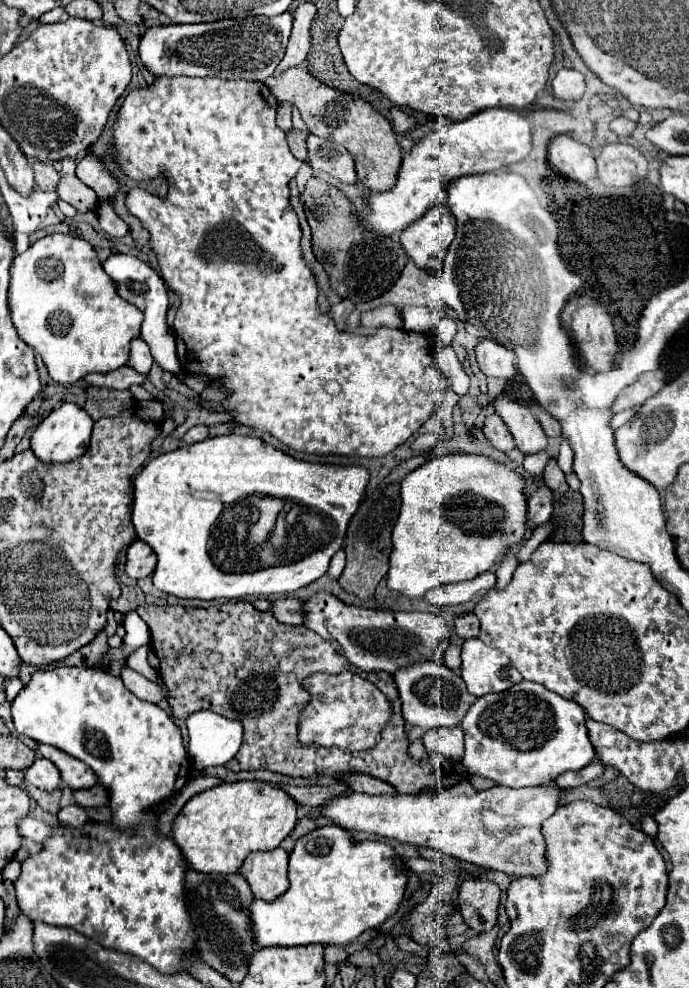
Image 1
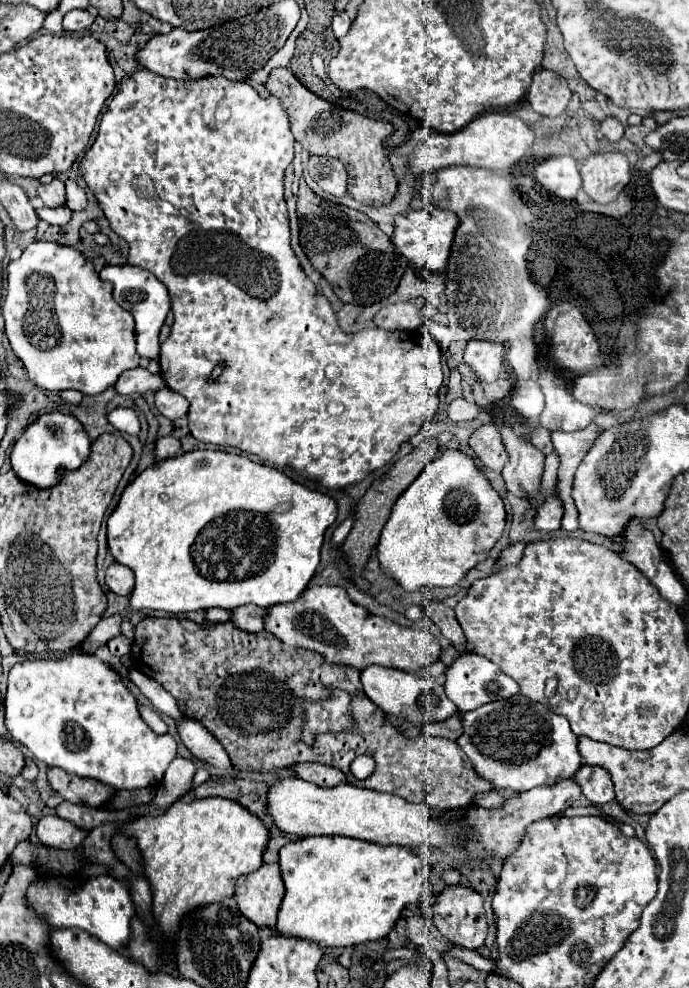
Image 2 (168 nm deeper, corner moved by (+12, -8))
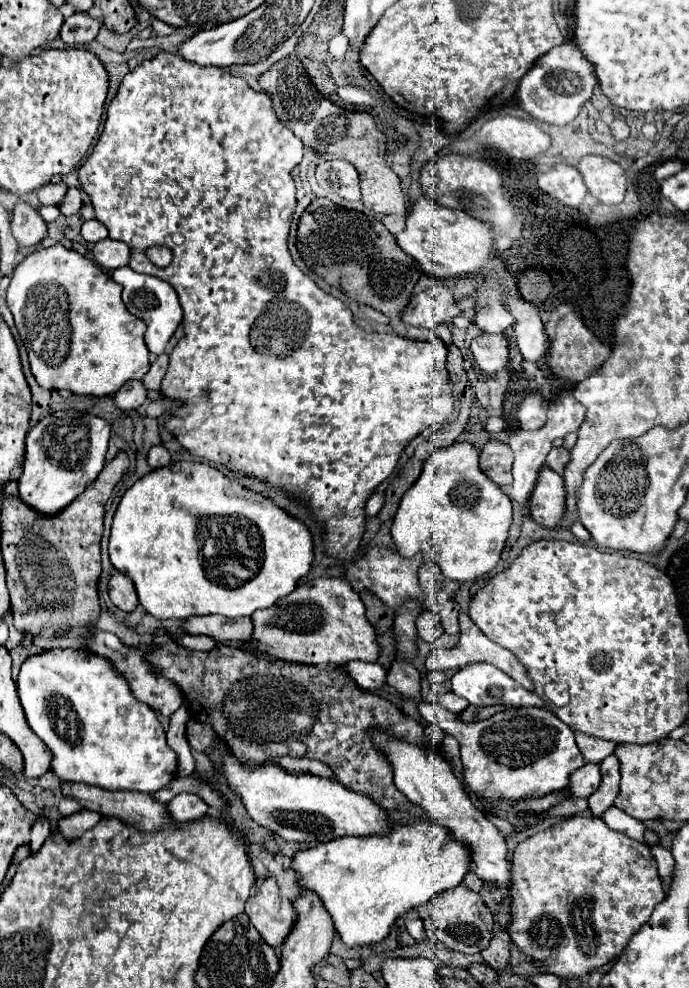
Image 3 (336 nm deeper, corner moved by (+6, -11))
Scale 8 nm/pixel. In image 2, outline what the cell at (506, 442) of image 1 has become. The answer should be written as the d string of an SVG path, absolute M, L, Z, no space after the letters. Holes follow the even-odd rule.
M484 424L480 426L472 436L470 436L470 448L474 454L480 458L480 462L490 468L500 472L508 460L508 452L502 444L500 430L494 424Z

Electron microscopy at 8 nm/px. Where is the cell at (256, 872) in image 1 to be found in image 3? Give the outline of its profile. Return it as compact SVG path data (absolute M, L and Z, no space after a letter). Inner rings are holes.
M268 877L256 885L254 895L246 901L246 915L260 937L274 949L282 947L296 921L292 901L280 895L274 877Z

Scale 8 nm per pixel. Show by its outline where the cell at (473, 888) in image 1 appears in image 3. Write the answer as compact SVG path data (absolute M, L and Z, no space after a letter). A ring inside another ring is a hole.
M458 885L454 889L448 889L440 895L436 895L432 901L426 903L426 911L429 917L423 920L424 928L431 928L440 943L444 943L448 949L476 955L484 951L492 939L492 911L482 901L482 897L474 891L470 891L466 885Z

